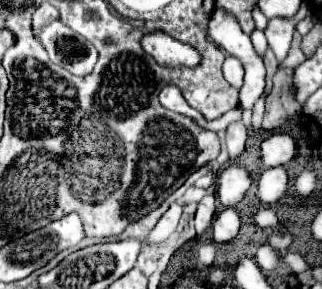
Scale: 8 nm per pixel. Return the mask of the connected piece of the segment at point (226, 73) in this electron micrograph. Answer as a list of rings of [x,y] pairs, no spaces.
[[[229,56],[223,63],[223,76],[225,80],[229,80],[229,84],[240,89],[243,85],[244,77],[243,64],[239,64],[239,60],[235,57]]]

